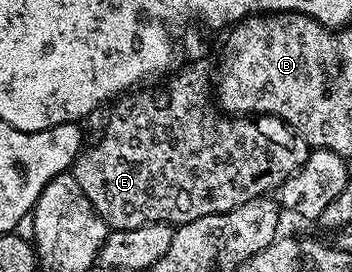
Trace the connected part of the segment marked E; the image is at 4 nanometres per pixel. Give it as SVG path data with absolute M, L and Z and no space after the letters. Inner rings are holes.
M188 65L181 73L175 73L173 72L163 82L168 88L168 113L162 113L162 111L158 113L158 109L144 111L144 95L138 95L135 91L121 96L115 102L117 105L113 107L112 114L109 115L108 122L104 125L104 134L92 146L89 144L72 165L70 172L74 175L74 179L78 179L78 187L82 187L86 199L90 199L90 203L96 209L96 213L108 224L109 230L133 229L134 227L149 225L155 221L166 221L169 225L175 227L184 225L194 219L202 219L202 215L225 213L234 207L242 207L242 203L250 203L254 199L267 197L273 191L279 190L281 183L290 174L296 173L302 167L302 163L306 163L310 152L308 142L303 141L300 134L295 133L282 119L267 115L260 115L253 119L248 115L225 115L220 111L212 113L214 101L210 96L210 81L209 78L208 81L204 78L203 71Z

